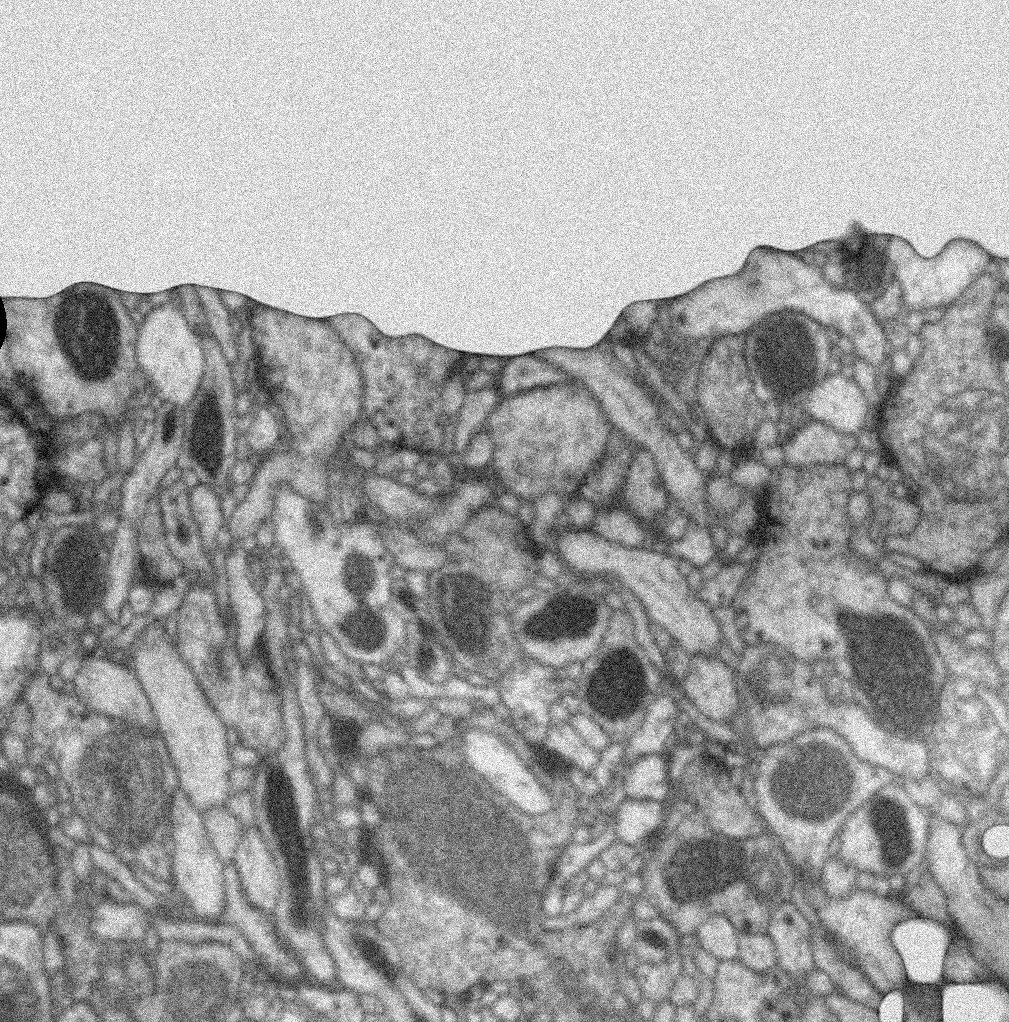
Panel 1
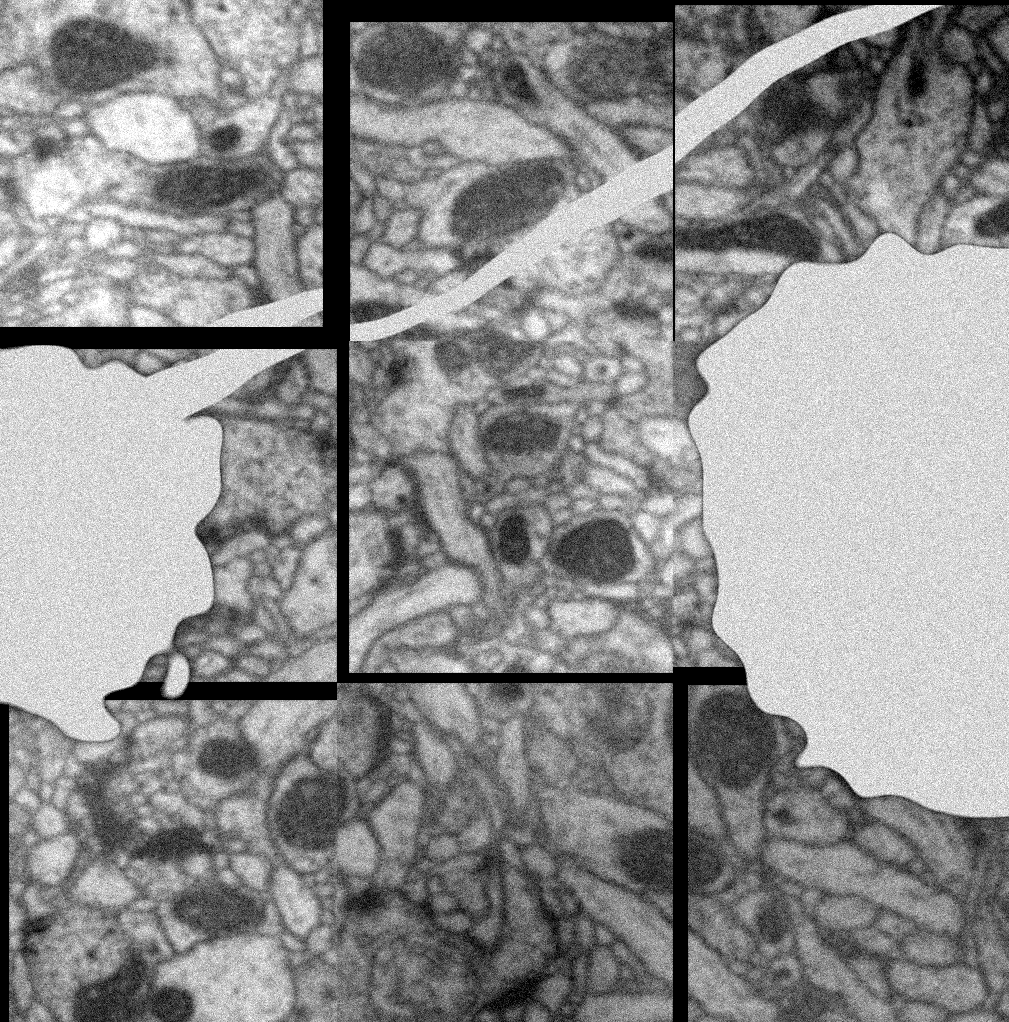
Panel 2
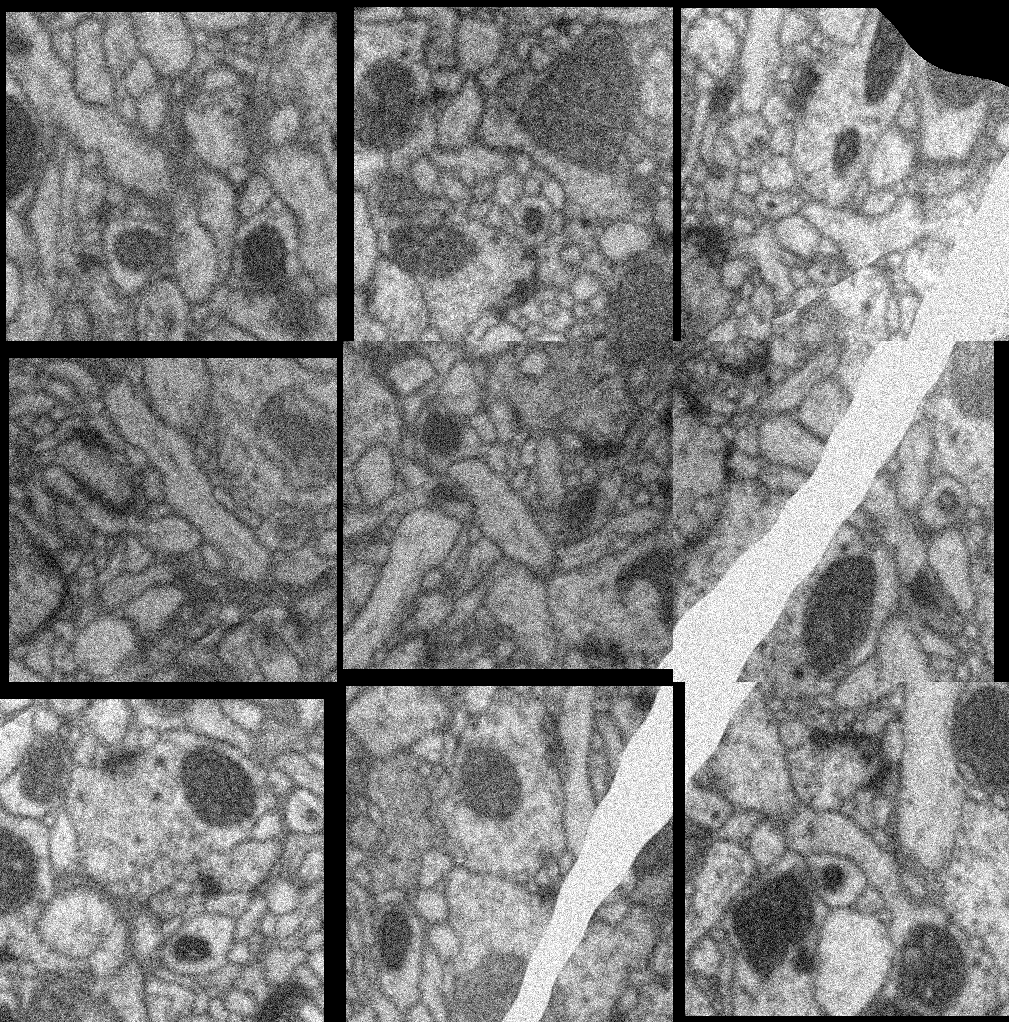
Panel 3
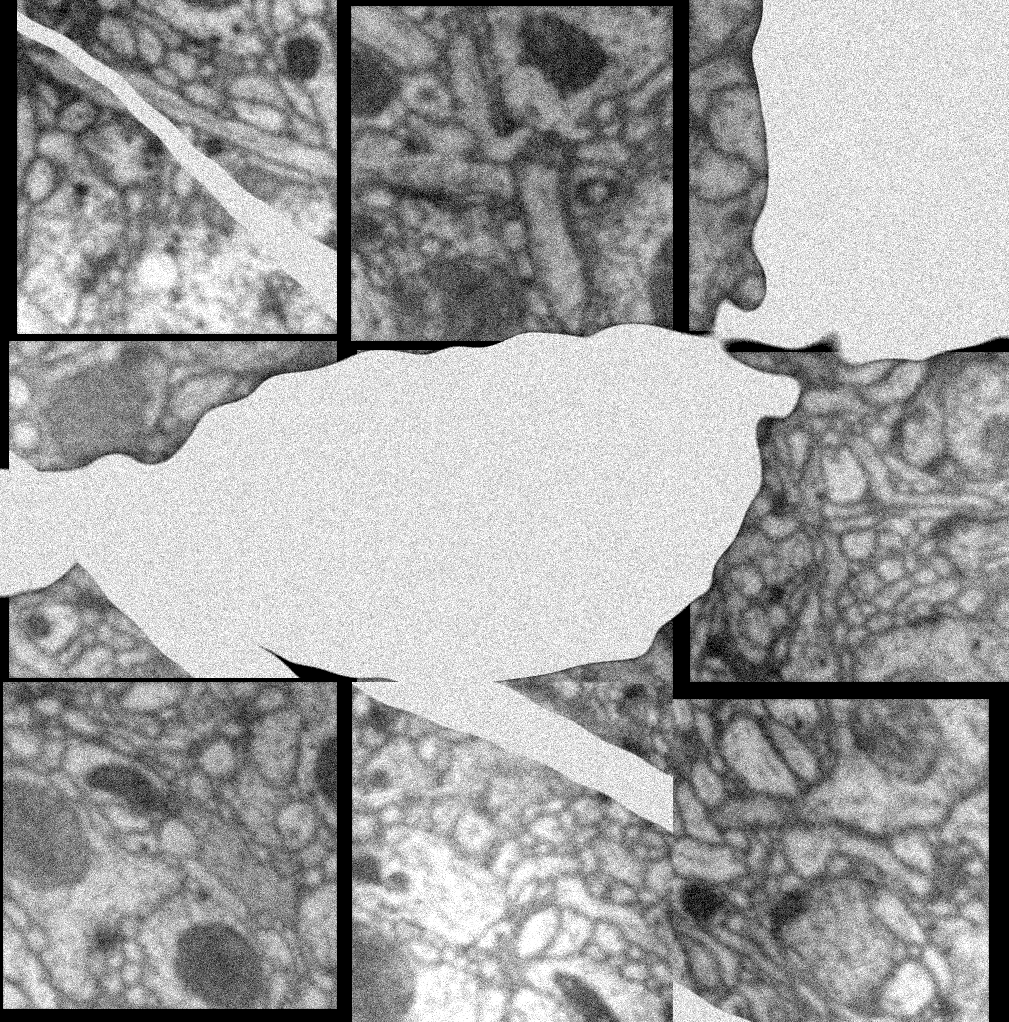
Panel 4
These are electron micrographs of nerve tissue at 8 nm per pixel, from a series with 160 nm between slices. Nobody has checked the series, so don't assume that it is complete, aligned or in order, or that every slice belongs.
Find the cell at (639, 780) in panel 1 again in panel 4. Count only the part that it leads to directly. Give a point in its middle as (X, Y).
(917, 851)

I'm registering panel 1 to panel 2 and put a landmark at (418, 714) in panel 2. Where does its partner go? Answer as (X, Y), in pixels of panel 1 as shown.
(728, 486)

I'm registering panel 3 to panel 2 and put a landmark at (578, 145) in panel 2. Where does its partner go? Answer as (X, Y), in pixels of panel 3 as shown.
(900, 555)

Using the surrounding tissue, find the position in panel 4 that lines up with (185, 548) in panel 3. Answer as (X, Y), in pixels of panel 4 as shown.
(874, 565)

